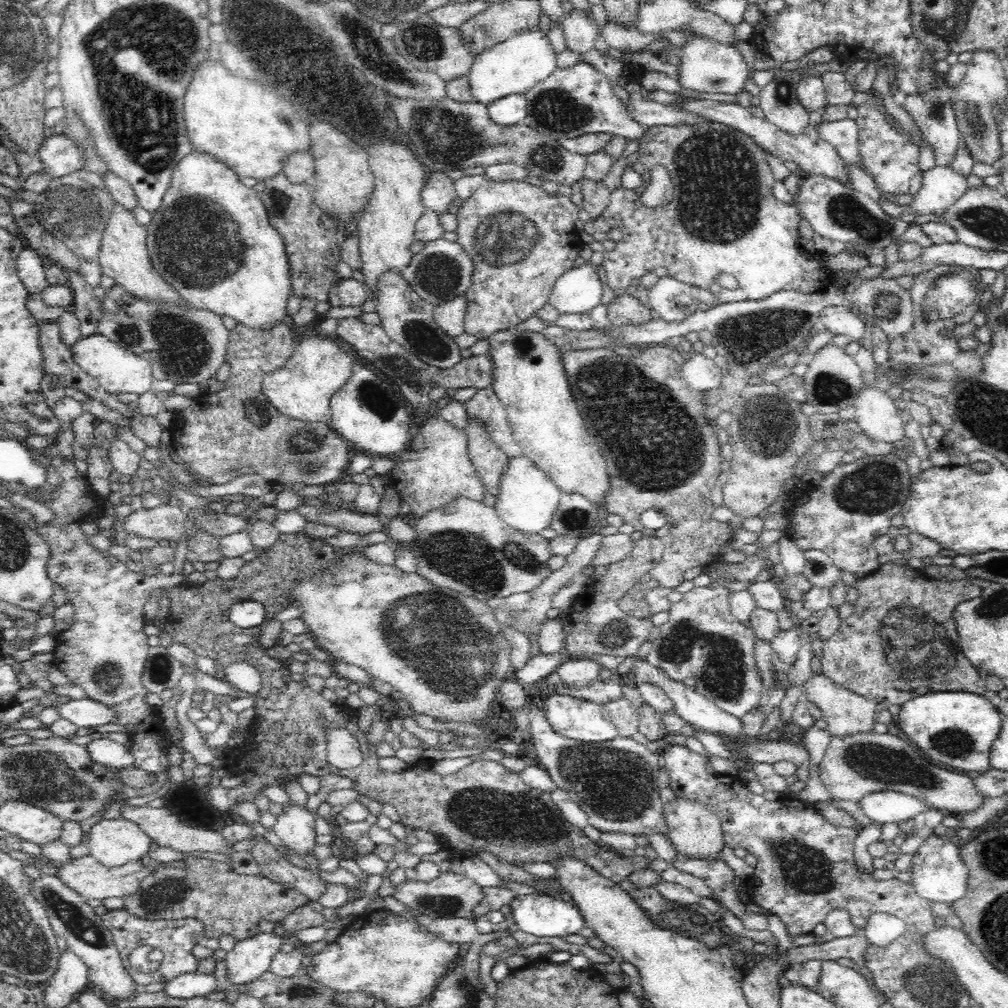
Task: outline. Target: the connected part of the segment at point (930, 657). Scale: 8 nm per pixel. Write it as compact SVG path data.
M892 561L881 564L878 570L875 570L870 576L865 576L863 579L857 580L854 585L858 591L854 612L846 620L843 620L839 630L824 642L824 652L822 652L822 657L819 658L822 662L823 674L832 680L837 687L844 688L846 691L854 692L858 696L883 705L904 704L906 701L926 695L928 692L958 692L958 690L966 690L966 692L972 692L976 695L983 695L986 692L985 681L980 677L978 669L969 663L969 660L960 651L960 638L954 616L955 610L960 603L980 596L980 587L972 584L968 578L952 579L951 581L931 579L924 572L912 568L908 564L898 565L893 564Z

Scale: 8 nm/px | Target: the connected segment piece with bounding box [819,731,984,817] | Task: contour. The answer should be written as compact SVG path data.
M875 733L848 735L844 738L831 736L822 760L819 778L835 799L857 802L865 793L891 789L923 800L930 808L959 817L974 812L982 806L984 796L975 787L973 778L965 772L946 770L930 764L901 734Z

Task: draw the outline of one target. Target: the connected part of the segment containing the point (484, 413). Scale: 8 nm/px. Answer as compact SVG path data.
M491 387L478 389L464 403L468 419L476 418L486 426L492 442L502 449L509 457L522 456L522 447L514 440L505 406L500 402Z

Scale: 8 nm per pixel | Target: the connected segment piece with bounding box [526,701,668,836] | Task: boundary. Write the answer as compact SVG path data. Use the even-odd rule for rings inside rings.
M527 702L528 718L531 724L527 738L531 751L529 757L546 770L556 787L564 790L589 816L590 826L600 832L622 832L622 834L668 835L664 803L658 787L661 757L653 754L644 744L631 737L618 735L603 743L585 743L562 736L553 731L545 711Z

